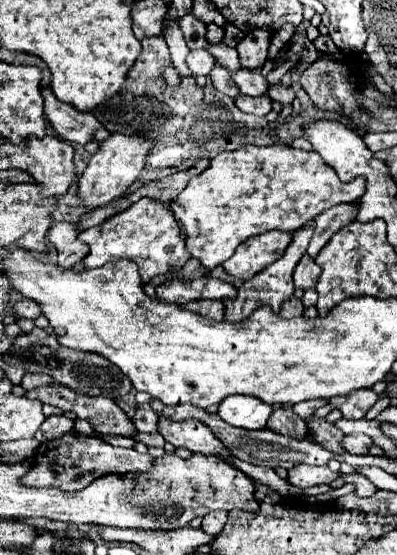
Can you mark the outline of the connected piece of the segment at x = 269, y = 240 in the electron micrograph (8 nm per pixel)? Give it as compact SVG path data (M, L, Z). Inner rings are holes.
M278 230L248 238L236 248L234 256L228 258L222 266L228 274L238 276L242 280L250 280L264 266L276 262L284 254L286 246L290 244L290 238L292 234L278 232Z

